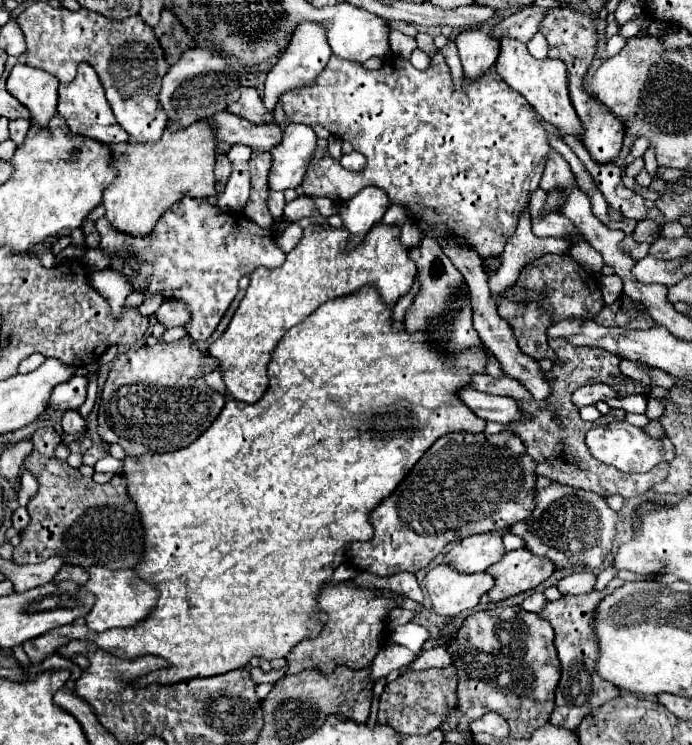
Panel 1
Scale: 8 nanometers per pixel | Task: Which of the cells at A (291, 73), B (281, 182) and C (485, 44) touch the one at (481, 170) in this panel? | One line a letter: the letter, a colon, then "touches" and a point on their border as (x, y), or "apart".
A: touches (306, 86)
B: touches (308, 166)
C: touches (474, 80)

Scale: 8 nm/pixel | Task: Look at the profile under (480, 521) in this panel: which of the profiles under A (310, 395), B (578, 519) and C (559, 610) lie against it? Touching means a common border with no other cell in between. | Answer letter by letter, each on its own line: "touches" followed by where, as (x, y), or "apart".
A: touches (396, 488)
B: touches (530, 512)
C: apart

